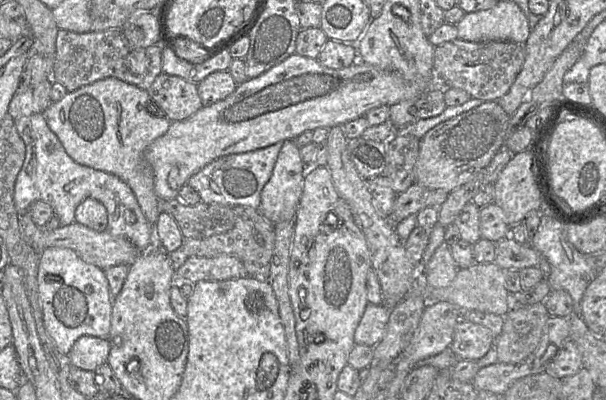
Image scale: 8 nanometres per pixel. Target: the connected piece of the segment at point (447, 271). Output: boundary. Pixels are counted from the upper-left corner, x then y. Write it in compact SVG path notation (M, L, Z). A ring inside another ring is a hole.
M443 242L435 250L428 263L420 267L419 272L424 275L428 285L441 288L448 286L454 280L458 269L450 247Z

